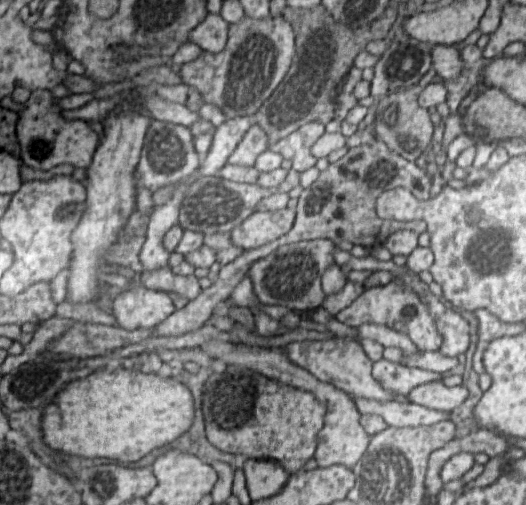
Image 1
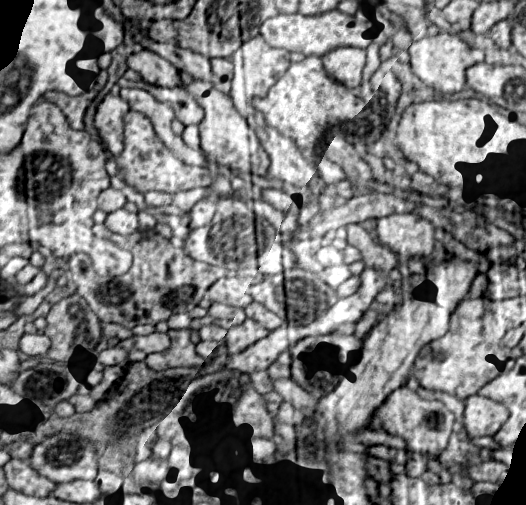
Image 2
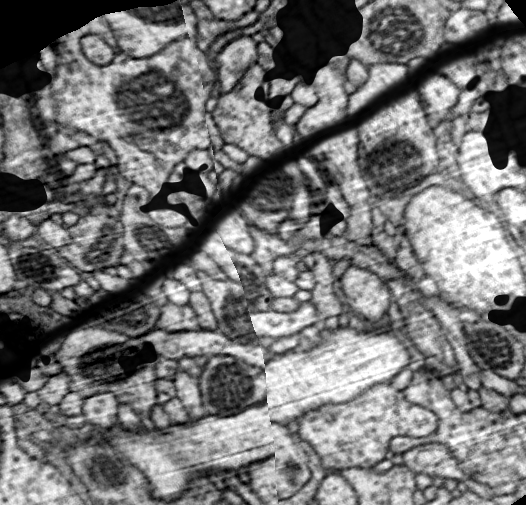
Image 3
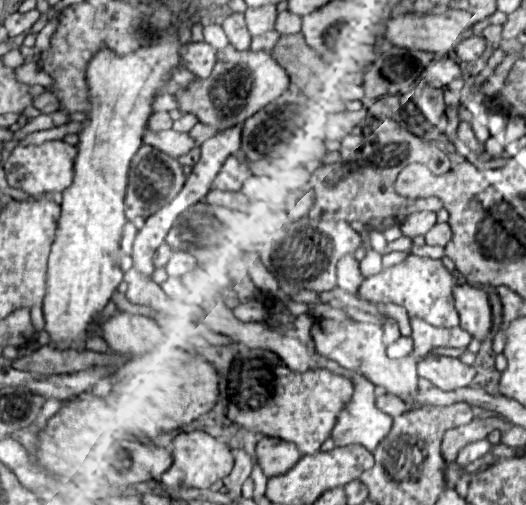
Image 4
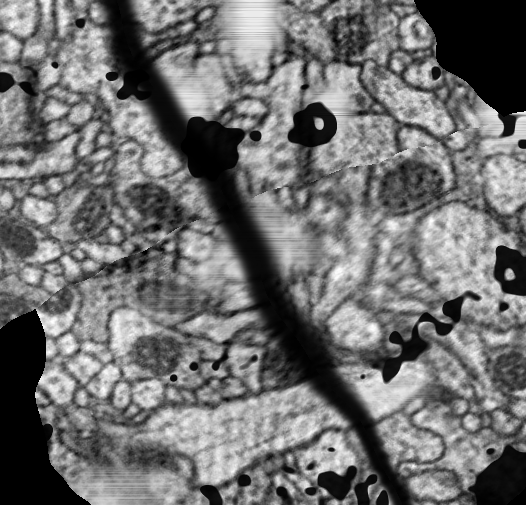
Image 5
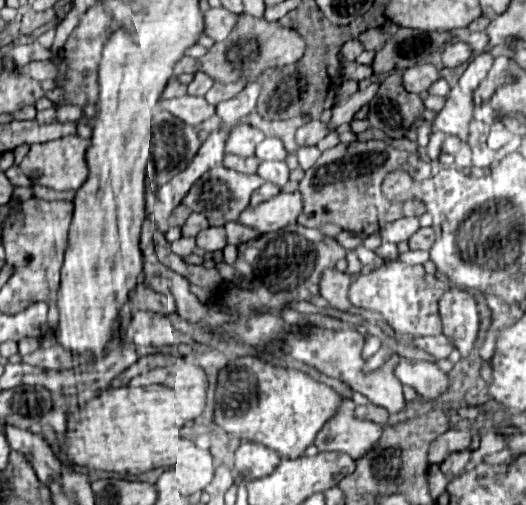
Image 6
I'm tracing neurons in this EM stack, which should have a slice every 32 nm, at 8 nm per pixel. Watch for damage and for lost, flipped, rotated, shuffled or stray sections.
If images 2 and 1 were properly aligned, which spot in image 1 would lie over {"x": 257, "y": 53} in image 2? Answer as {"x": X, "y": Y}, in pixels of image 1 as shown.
{"x": 348, "y": 452}

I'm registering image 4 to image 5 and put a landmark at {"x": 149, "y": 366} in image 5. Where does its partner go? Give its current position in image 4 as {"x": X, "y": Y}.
{"x": 224, "y": 77}

